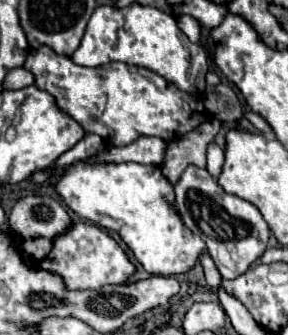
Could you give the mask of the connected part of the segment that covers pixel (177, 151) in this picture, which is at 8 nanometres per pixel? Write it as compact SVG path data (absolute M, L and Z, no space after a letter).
M209 119L195 131L175 139L173 145L167 149L165 163L161 167L163 175L171 183L175 183L187 165L193 163L197 167L205 167L207 145L215 139L215 135L219 133L219 127L221 127L221 123L217 119Z

